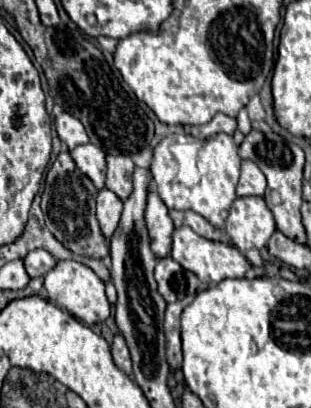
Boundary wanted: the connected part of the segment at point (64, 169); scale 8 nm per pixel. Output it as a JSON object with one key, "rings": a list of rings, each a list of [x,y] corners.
{"rings":[[[62,151],[58,155],[56,163],[58,163],[58,167],[50,167],[50,171],[46,175],[46,187],[42,193],[42,211],[46,215],[46,227],[72,253],[102,259],[104,255],[108,255],[108,243],[100,231],[98,219],[96,219],[98,189],[76,167],[76,163],[68,151]]]}

